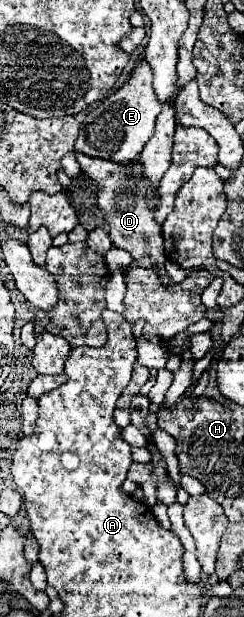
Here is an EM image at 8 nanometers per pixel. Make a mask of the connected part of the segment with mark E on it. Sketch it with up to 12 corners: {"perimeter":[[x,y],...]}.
{"perimeter":[[142,58],[84,118],[76,152],[136,162],[160,102]]}

